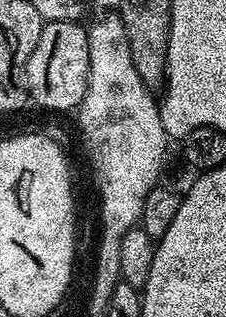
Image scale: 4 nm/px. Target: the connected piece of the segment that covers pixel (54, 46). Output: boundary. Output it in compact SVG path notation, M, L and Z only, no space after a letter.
M52 20L43 23L40 40L32 50L25 69L25 88L29 99L54 112L77 109L88 86L88 74L87 29L76 20Z

